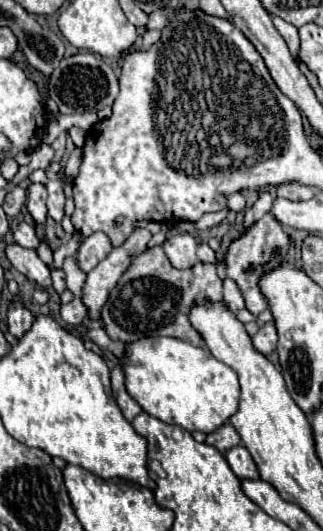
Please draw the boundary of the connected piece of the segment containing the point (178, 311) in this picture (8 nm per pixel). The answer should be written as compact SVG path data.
M153 247L129 263L127 271L111 291L109 315L103 315L105 331L111 339L123 343L135 343L143 337L177 337L197 347L205 347L205 341L189 323L189 311L195 305L223 301L221 283L215 265L197 263L195 267L181 271L169 263L161 247Z

